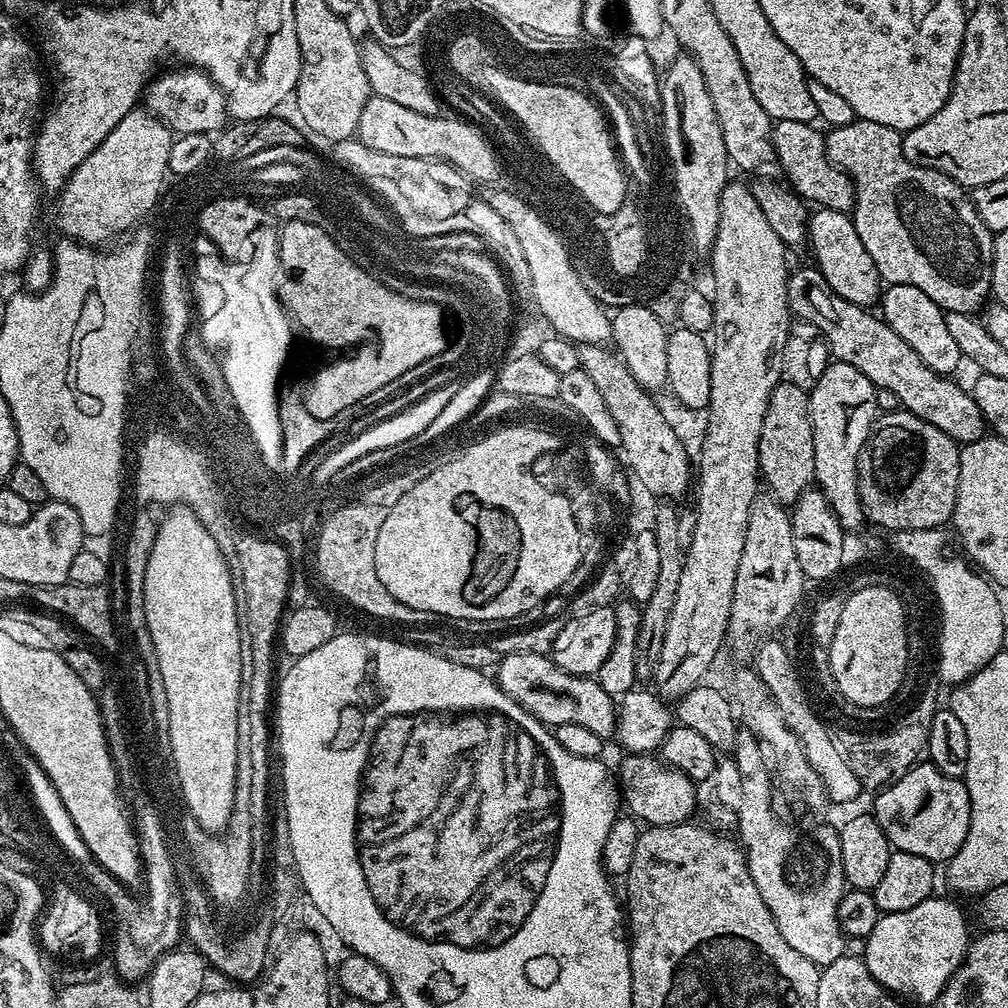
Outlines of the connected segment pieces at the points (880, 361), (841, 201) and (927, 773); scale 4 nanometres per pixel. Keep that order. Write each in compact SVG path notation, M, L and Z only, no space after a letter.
M815 266L800 268L788 277L788 307L797 321L815 324L824 341L828 343L828 351L841 364L854 366L854 370L862 370L866 378L875 384L877 389L884 388L889 397L899 400L901 409L913 412L918 418L938 426L942 434L946 434L957 445L963 446L986 436L984 416L978 410L971 391L960 384L955 384L947 375L930 370L910 345L875 311L863 304L846 302L826 282L826 278Z
M778 120L772 126L776 159L782 172L788 175L787 183L791 190L813 205L851 213L856 207L856 186L839 166L832 163L824 145L824 138L823 131L819 132L816 126L806 122Z
M931 762L912 768L877 796L880 797L874 815L895 851L947 862L960 849L970 830L970 794L963 779L942 774Z

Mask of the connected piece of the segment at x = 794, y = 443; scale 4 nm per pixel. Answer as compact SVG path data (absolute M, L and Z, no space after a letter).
M782 382L774 394L770 394L770 404L762 424L759 439L761 479L769 493L785 506L795 504L815 481L813 422L808 398L805 389L791 382Z

